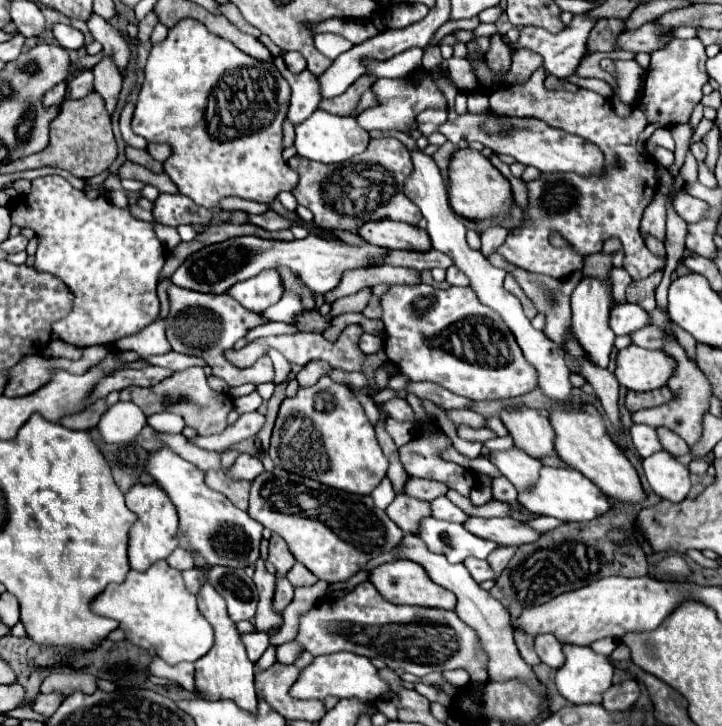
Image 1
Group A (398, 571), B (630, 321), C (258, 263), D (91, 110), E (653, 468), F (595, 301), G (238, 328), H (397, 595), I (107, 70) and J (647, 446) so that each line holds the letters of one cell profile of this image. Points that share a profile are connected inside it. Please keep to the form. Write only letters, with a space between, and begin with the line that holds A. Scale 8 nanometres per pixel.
A H
B
C
D
E
F
G
I
J

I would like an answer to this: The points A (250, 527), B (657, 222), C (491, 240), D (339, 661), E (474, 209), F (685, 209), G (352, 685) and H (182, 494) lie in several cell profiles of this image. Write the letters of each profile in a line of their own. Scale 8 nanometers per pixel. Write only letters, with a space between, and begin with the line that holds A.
A H
B
C
D G
E
F

